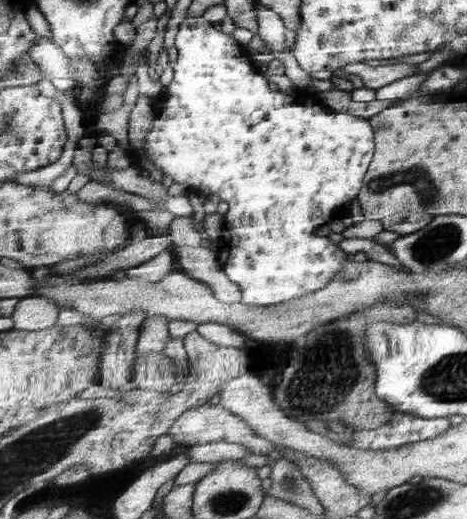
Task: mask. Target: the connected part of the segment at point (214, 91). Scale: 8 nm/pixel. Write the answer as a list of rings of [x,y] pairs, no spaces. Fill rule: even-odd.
[[[206,16],[188,18],[179,25],[179,30],[175,39],[178,56],[174,65],[173,79],[166,86],[161,101],[154,106],[154,127],[146,135],[146,145],[144,145],[144,156],[150,158],[152,164],[162,168],[166,176],[172,178],[173,182],[186,184],[189,191],[204,192],[206,196],[216,194],[220,200],[229,205],[229,214],[224,217],[224,239],[219,251],[219,260],[222,269],[228,274],[232,282],[242,288],[241,302],[249,305],[269,307],[284,303],[286,301],[298,299],[304,295],[314,293],[328,285],[330,280],[341,272],[342,266],[352,260],[352,255],[342,252],[339,244],[330,242],[327,236],[316,236],[319,226],[328,225],[334,218],[344,212],[352,200],[358,199],[362,187],[364,187],[366,173],[376,154],[375,132],[373,124],[369,119],[352,116],[350,113],[334,112],[330,108],[317,102],[310,94],[306,97],[296,99],[292,92],[290,95],[282,91],[272,91],[268,86],[266,76],[258,74],[251,58],[246,58],[238,42],[222,32]]]

